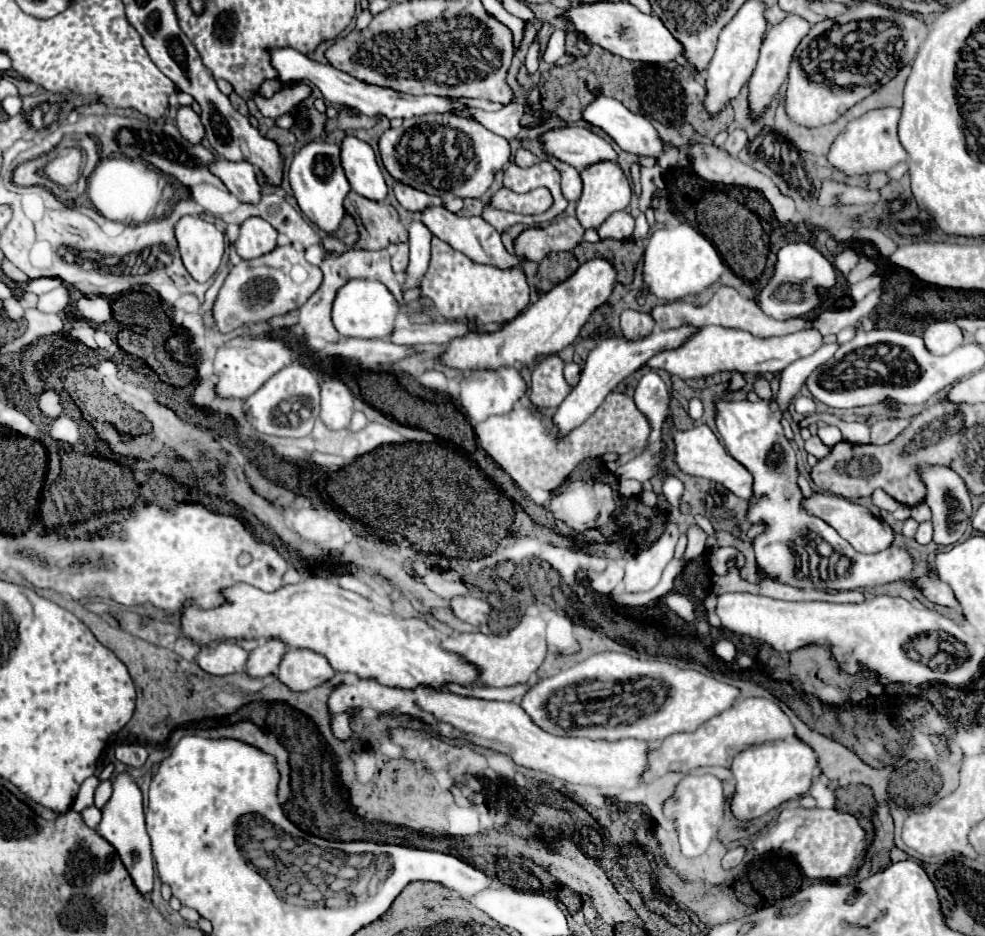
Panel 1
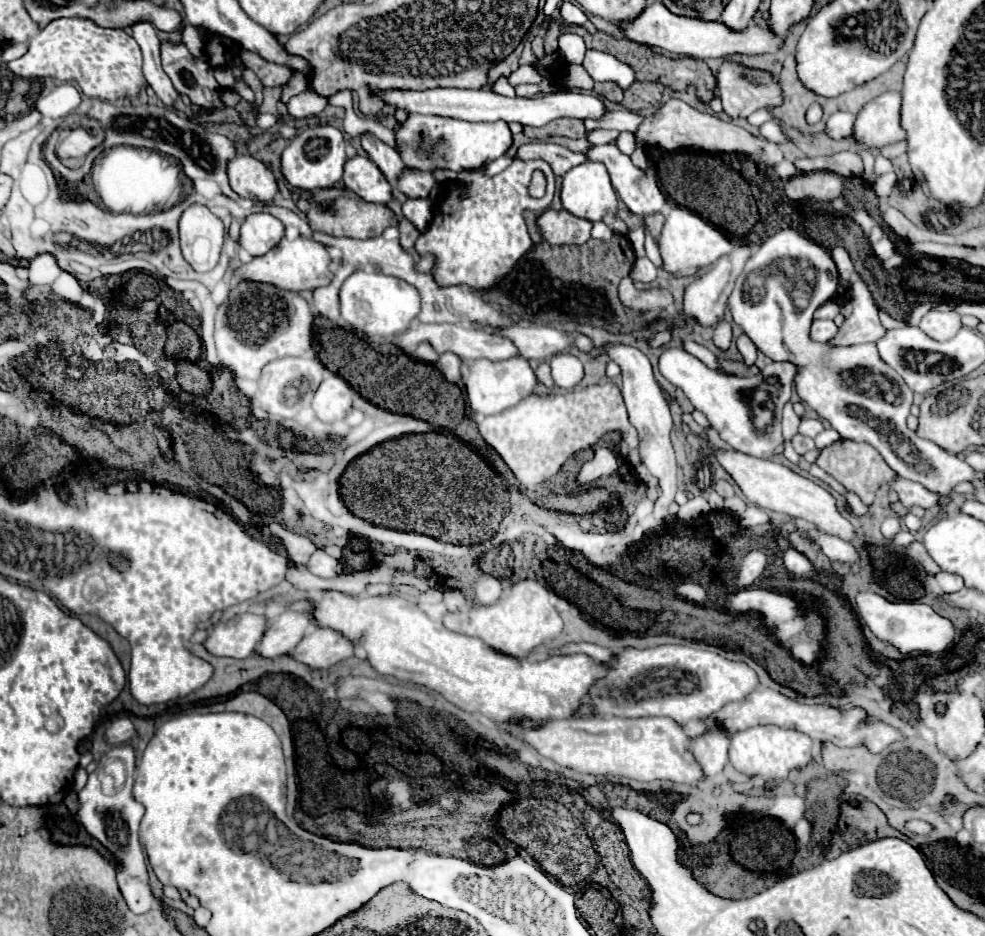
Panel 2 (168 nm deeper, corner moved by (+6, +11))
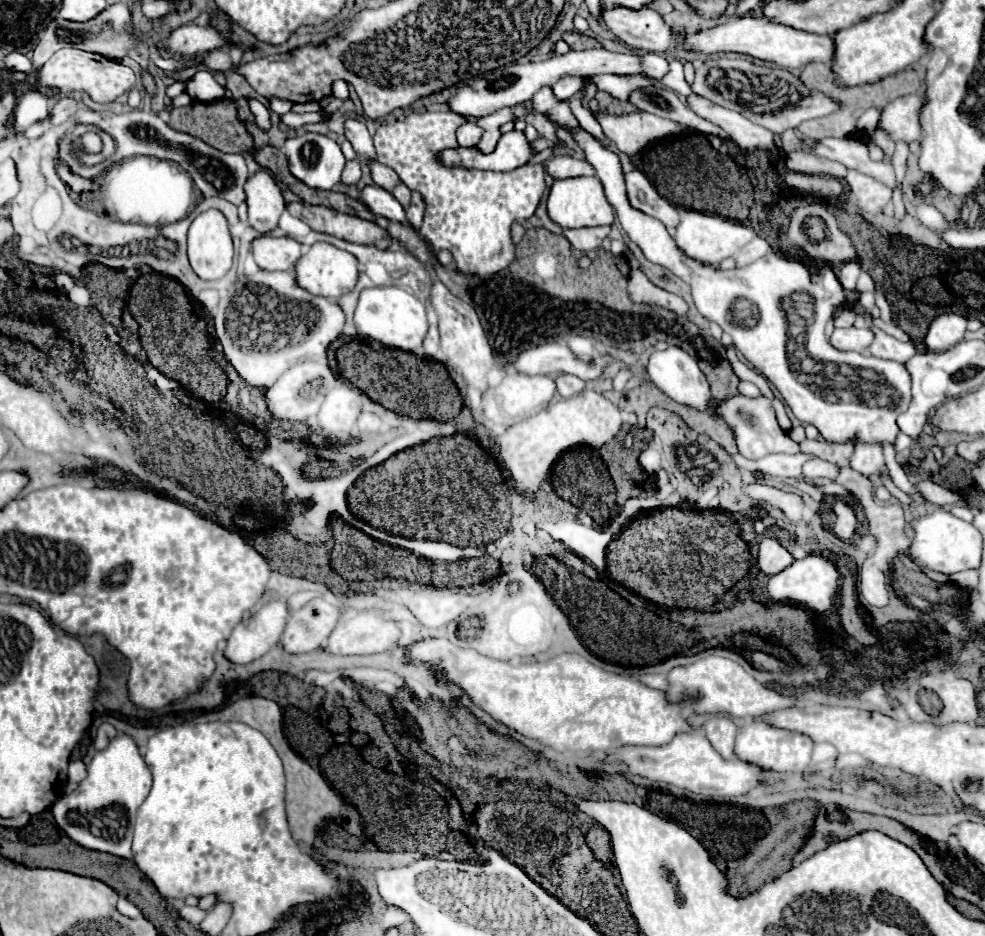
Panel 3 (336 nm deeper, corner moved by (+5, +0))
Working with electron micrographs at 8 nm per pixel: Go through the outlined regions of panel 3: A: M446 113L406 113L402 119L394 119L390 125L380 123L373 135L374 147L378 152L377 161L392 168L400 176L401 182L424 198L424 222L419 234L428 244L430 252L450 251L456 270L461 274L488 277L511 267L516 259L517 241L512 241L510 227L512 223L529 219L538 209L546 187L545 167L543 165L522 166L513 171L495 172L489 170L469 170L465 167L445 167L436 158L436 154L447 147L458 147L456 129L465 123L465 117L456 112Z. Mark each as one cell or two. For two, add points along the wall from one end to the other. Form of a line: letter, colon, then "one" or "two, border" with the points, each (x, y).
A: one

